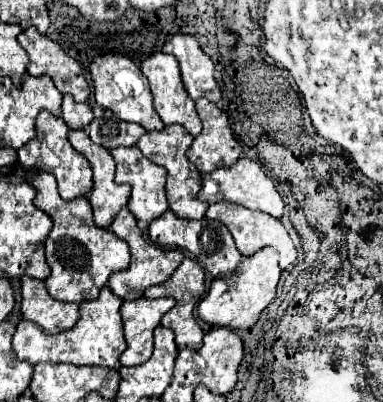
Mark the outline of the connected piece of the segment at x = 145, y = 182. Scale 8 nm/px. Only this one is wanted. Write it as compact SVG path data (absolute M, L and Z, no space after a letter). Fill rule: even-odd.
M132 146L132 148L114 148L114 150L110 150L110 154L114 156L114 162L116 162L116 178L114 180L118 184L130 184L132 186L128 208L136 216L136 220L152 222L154 218L164 214L168 210L166 190L164 190L166 170L162 166L156 166L148 158L144 158L142 152L136 146Z

